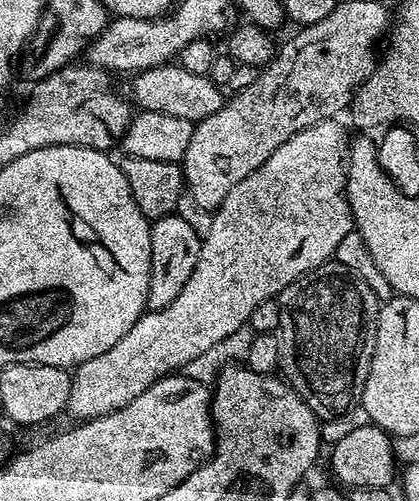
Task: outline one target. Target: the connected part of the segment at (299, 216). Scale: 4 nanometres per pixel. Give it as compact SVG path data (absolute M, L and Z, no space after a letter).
M328 119L319 121L319 125L311 125L299 133L295 133L295 137L283 141L283 145L279 145L279 149L275 149L275 153L271 153L271 157L267 157L267 161L263 161L263 165L259 165L259 169L255 169L255 173L243 177L243 181L239 181L239 185L235 185L235 189L231 189L231 193L227 193L227 197L223 197L217 210L212 212L211 229L207 229L207 233L202 238L201 252L199 261L195 265L195 273L191 273L191 277L187 277L187 285L183 285L183 289L179 289L179 297L175 297L175 301L171 301L171 305L158 311L146 310L145 314L139 317L139 321L135 321L135 325L131 325L131 329L127 329L127 333L123 333L123 337L119 337L119 341L115 341L115 345L111 345L111 349L107 349L107 353L99 353L99 357L91 357L91 361L81 364L72 372L73 384L67 411L68 414L74 415L74 420L84 421L103 417L107 413L115 413L115 409L123 409L123 405L131 405L131 401L135 401L135 397L139 397L139 393L143 393L148 387L155 385L155 381L159 381L164 375L180 372L191 361L195 361L195 357L207 353L207 349L211 349L211 345L219 345L219 341L223 341L223 337L231 337L231 333L235 333L235 329L246 326L252 311L255 310L255 305L260 305L262 301L268 299L276 299L284 287L291 285L291 281L303 277L308 271L314 271L316 267L323 266L336 256L339 241L343 241L343 237L347 237L347 233L354 230L353 214L348 201L345 200L347 138L345 139L345 131L339 124L337 119Z

